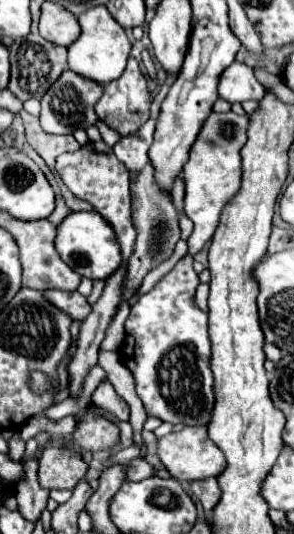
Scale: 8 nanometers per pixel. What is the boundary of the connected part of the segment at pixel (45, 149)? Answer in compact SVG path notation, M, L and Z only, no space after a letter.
M27 113L27 121L25 121L25 131L27 131L27 141L29 145L43 157L43 161L47 163L47 167L53 171L55 159L61 153L71 153L77 151L81 145L75 141L73 135L51 135L45 133L39 125L39 117L33 117Z

